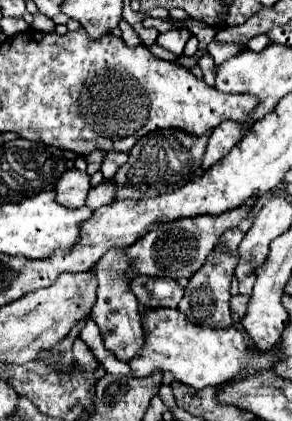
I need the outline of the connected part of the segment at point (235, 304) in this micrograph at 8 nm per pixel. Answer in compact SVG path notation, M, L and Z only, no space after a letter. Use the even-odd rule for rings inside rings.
M237 294L237 296L233 296L231 298L231 310L239 316L239 318L243 318L245 314L247 314L247 304L249 304L249 296L243 296L243 294Z

